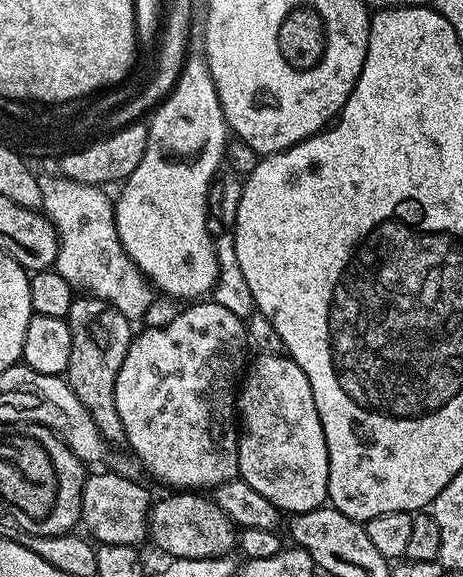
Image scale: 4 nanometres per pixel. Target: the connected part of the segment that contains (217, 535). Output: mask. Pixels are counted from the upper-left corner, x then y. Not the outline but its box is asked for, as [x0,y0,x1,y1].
[147,492,237,560]

